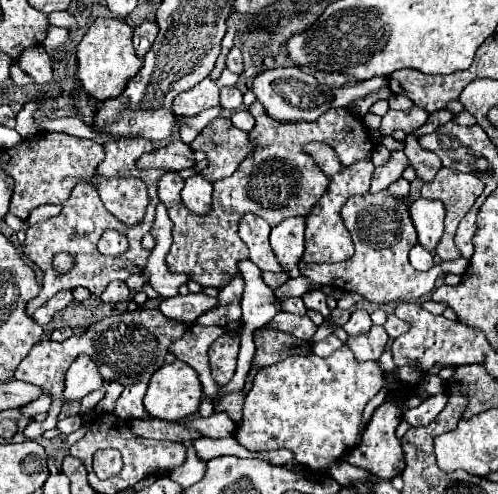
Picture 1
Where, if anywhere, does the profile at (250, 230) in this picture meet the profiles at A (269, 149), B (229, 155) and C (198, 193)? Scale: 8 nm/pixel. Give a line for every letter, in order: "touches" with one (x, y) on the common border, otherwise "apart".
A: touches (240, 236)
B: apart
C: apart

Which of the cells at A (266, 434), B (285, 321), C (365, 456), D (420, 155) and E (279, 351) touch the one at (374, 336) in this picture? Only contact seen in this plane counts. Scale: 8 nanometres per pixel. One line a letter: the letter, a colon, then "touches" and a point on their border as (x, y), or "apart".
A: touches (356, 358)
B: apart
C: apart
D: apart
E: apart

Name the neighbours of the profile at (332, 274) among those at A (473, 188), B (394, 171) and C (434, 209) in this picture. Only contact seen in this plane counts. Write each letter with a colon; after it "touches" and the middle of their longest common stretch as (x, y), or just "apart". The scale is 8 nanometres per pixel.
A: touches (452, 260)
B: touches (377, 191)
C: touches (412, 222)

